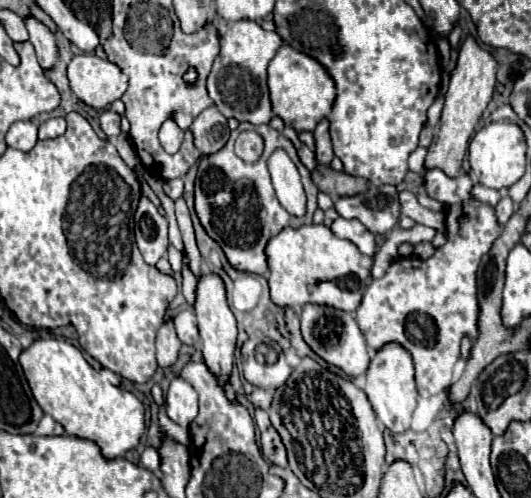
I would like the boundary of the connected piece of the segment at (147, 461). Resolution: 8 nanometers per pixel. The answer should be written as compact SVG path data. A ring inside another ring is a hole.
M146 448L146 450L142 452L142 464L144 464L148 470L152 470L152 472L158 474L158 466L160 466L158 450L156 450L156 448Z

